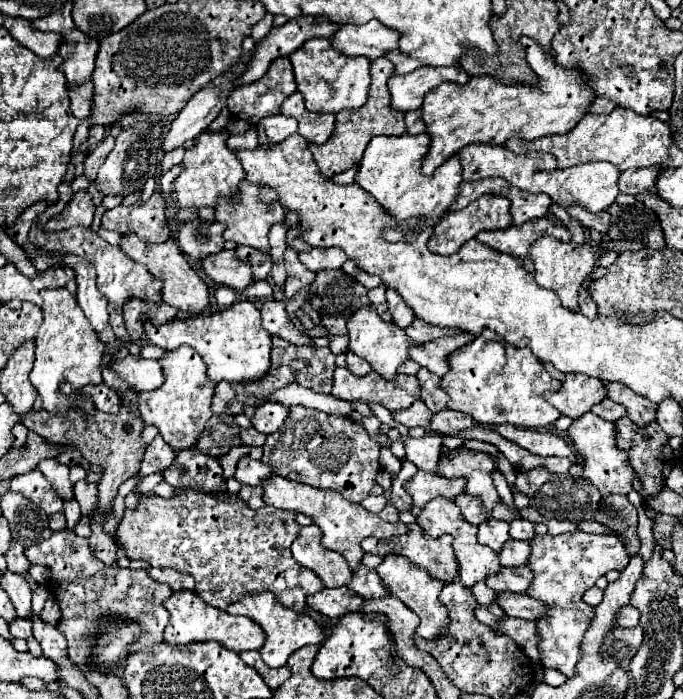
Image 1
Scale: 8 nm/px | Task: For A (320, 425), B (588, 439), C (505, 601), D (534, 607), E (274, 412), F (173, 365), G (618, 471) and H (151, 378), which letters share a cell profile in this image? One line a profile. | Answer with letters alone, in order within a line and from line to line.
A
B G
C D
E
F
H

